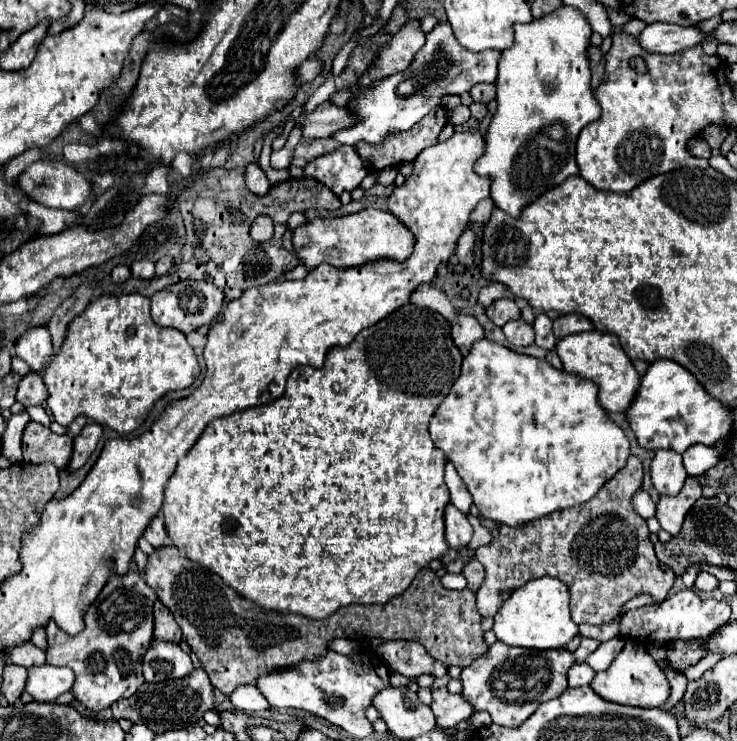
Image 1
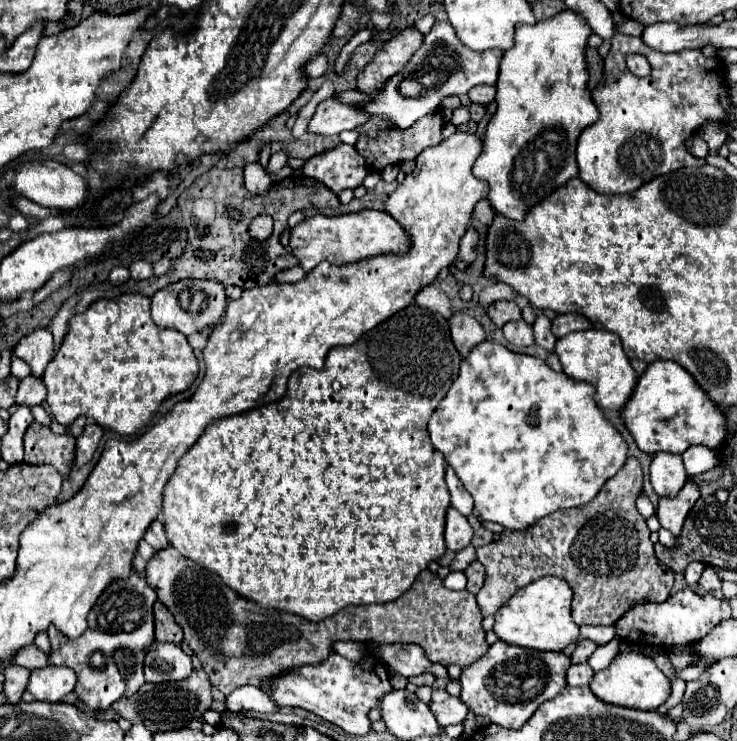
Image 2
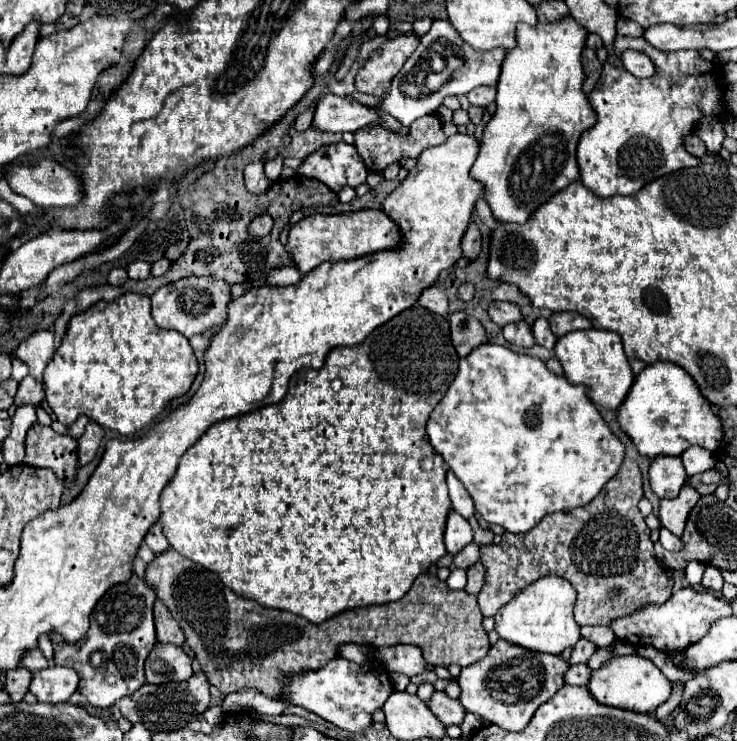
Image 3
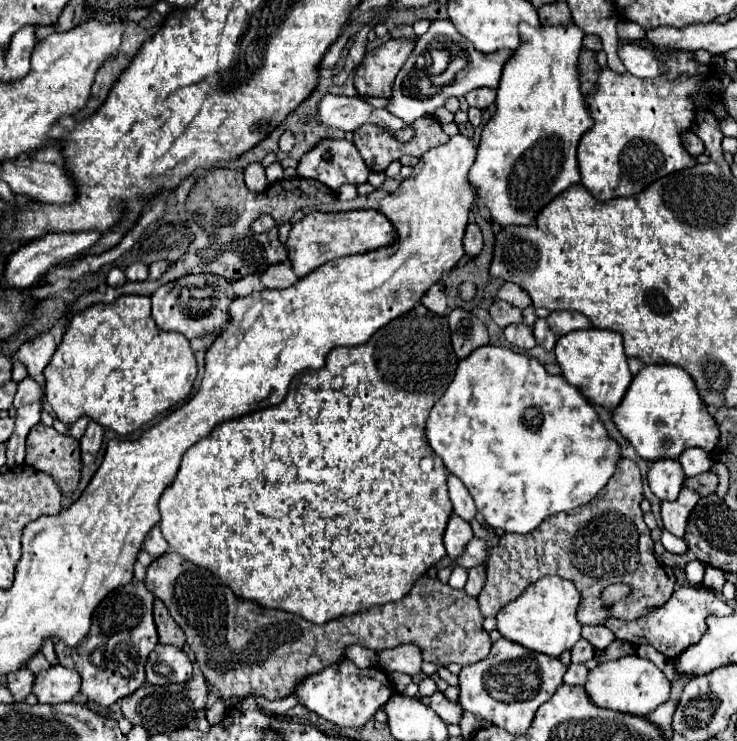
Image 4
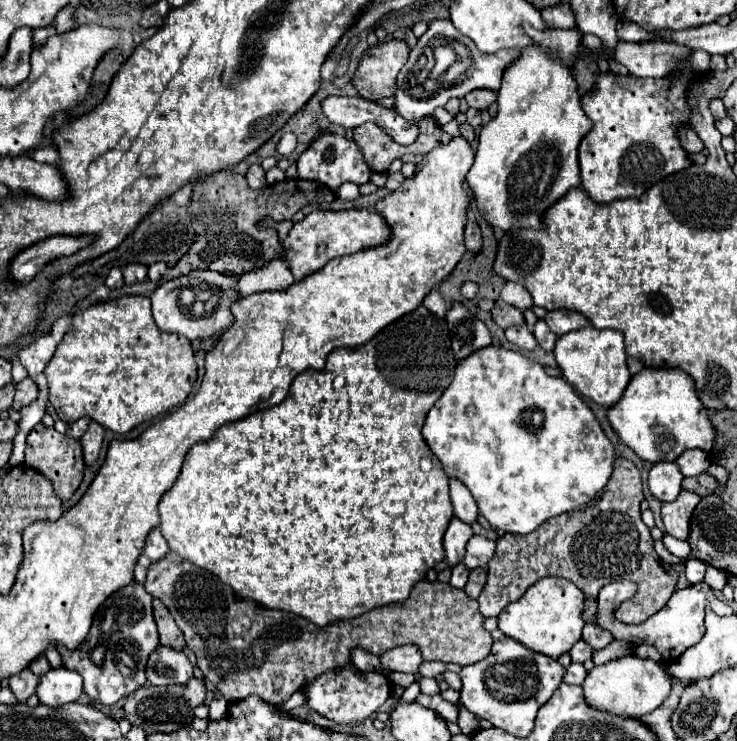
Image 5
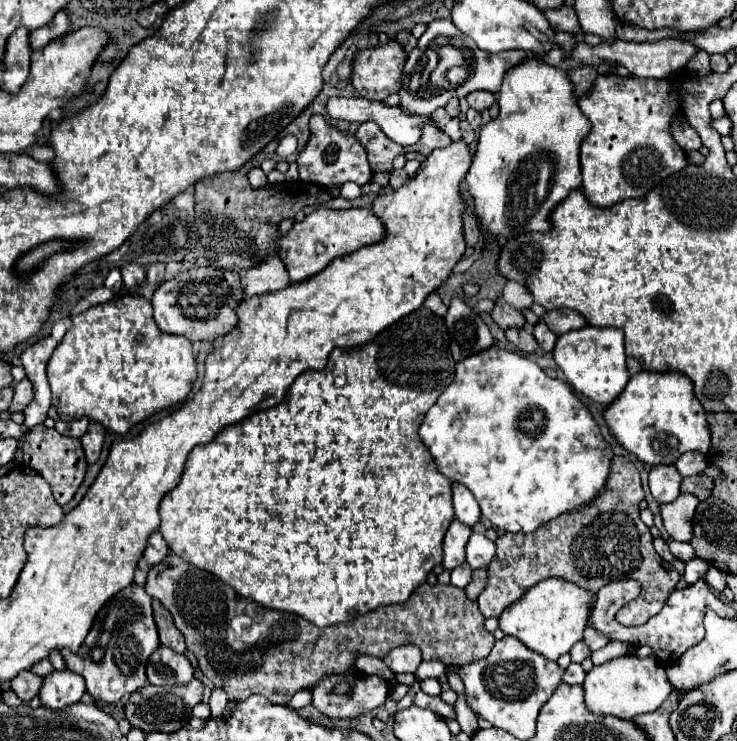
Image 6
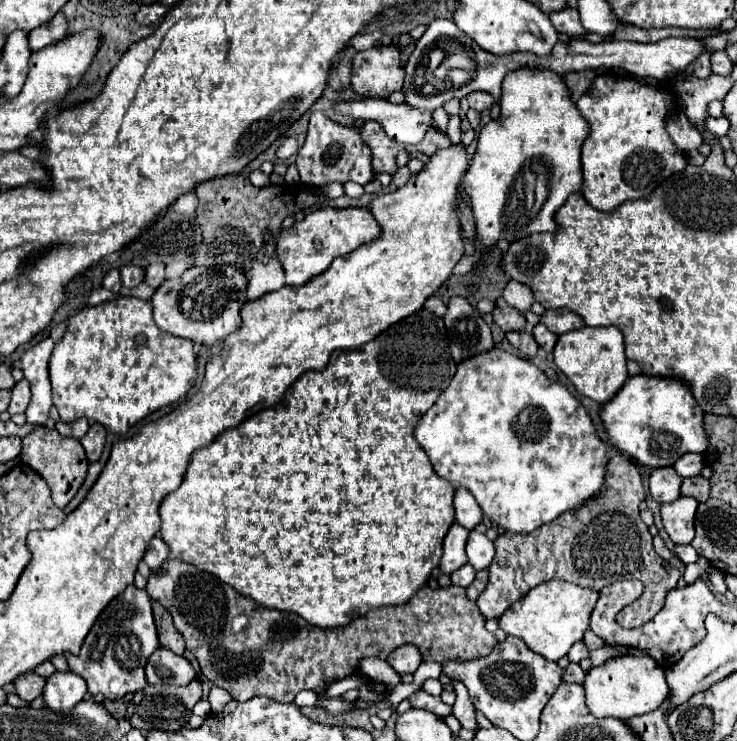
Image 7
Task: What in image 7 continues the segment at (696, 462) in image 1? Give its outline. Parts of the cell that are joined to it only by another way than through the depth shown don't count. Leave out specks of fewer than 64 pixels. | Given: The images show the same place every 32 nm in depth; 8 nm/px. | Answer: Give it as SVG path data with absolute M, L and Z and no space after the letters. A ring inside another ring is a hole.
M684 454L684 456L680 456L680 460L674 464L676 472L678 472L682 478L698 476L704 466L706 466L706 462L704 462L704 456L702 456L702 454Z

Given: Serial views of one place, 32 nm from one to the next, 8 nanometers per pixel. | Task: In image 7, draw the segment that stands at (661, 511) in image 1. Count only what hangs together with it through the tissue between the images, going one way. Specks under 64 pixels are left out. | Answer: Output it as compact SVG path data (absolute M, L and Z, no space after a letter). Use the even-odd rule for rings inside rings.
M680 496L670 504L662 504L662 524L674 544L690 544L694 536L694 514L698 500Z

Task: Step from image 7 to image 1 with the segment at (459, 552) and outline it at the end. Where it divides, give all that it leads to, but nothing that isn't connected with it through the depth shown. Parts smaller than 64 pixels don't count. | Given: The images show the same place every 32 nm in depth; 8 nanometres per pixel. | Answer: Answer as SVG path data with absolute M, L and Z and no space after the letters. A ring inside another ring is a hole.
M448 502L444 520L446 520L446 540L448 540L450 548L456 550L456 548L468 546L468 542L472 538L472 526L470 526L468 518L464 516L464 512L460 512L452 502Z

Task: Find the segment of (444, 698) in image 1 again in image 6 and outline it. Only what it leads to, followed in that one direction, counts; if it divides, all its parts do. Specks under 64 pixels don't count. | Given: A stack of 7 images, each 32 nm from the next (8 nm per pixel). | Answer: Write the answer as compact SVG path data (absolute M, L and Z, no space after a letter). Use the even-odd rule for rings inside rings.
M434 696L432 698L432 702L428 704L428 708L432 710L432 712L436 712L438 716L442 716L442 718L446 718L446 720L454 720L456 718L456 712L454 712L454 706L450 706L450 704L446 704L440 696Z

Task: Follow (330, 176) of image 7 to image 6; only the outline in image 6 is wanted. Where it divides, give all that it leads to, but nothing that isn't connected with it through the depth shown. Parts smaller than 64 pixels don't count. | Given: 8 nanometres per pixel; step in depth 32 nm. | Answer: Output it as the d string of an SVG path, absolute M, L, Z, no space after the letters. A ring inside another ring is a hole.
M314 116L310 120L310 126L312 126L312 136L306 148L298 156L298 172L302 182L314 182L332 188L332 186L342 186L344 182L356 182L362 186L372 180L372 170L364 154L364 148L352 134L338 132L336 128L328 126L322 116Z

